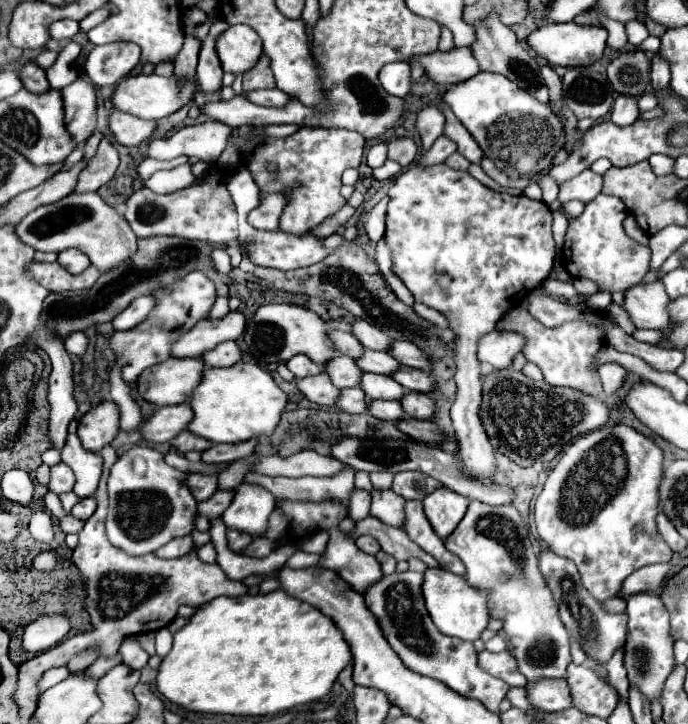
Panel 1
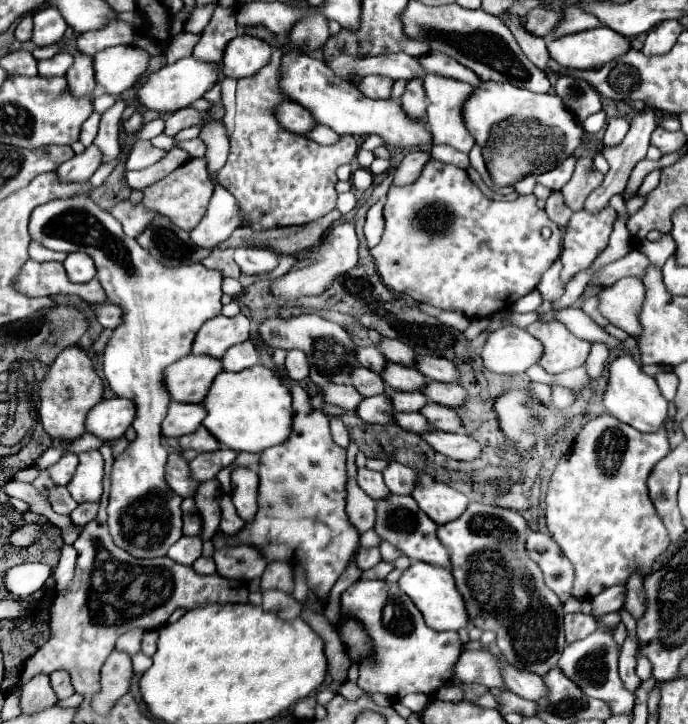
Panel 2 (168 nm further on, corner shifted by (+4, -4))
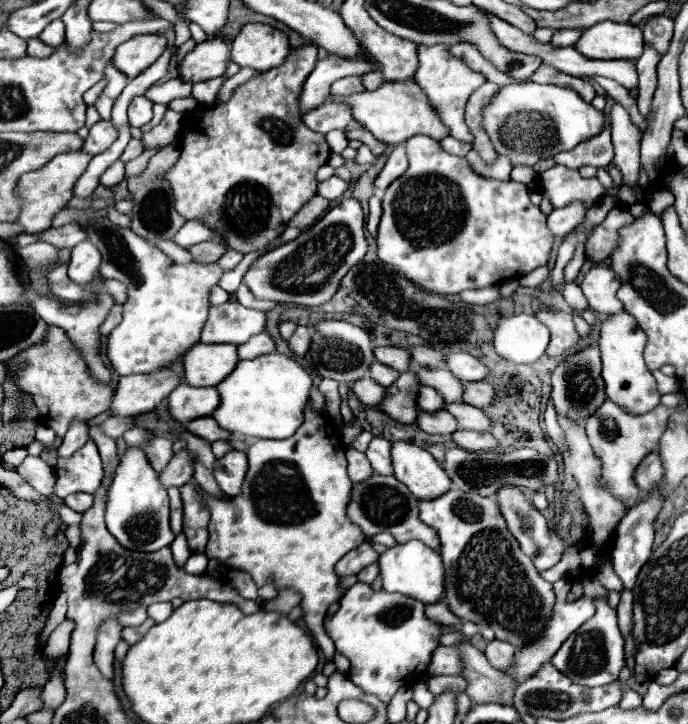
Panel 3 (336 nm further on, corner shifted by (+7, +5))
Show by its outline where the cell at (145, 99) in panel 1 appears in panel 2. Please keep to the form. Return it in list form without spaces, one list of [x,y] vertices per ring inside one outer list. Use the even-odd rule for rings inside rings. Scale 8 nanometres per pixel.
[[[189,56],[189,58],[183,58],[183,60],[175,62],[175,64],[163,66],[159,72],[149,74],[147,82],[139,90],[139,100],[141,100],[143,106],[147,106],[151,110],[157,110],[161,114],[175,112],[175,110],[181,110],[181,108],[189,106],[191,102],[199,100],[217,82],[219,82],[217,64],[209,64],[209,62],[203,62],[203,60],[197,60],[197,58]]]

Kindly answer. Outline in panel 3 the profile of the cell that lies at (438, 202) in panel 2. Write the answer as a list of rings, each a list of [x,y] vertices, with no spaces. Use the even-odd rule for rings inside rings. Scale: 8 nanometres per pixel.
[[[416,135],[416,137],[410,137],[406,141],[406,151],[408,151],[408,161],[410,161],[410,167],[408,171],[398,177],[384,193],[384,199],[382,199],[382,219],[380,219],[380,225],[378,225],[378,235],[376,235],[376,243],[378,243],[378,257],[380,261],[396,267],[402,275],[406,275],[414,285],[418,285],[420,289],[426,289],[430,293],[438,293],[438,295],[456,295],[464,289],[480,289],[480,287],[490,287],[490,285],[498,285],[498,283],[504,283],[508,279],[520,279],[522,275],[530,273],[532,269],[540,267],[540,265],[546,265],[548,259],[550,259],[550,253],[552,253],[552,247],[554,247],[554,237],[552,233],[548,233],[548,227],[546,227],[546,215],[540,211],[540,207],[532,205],[530,201],[530,195],[528,195],[528,189],[526,185],[522,183],[514,183],[514,181],[496,181],[496,179],[486,179],[486,177],[480,177],[476,175],[468,161],[464,157],[454,157],[454,155],[448,155],[440,143],[432,137],[426,137],[426,135]]]

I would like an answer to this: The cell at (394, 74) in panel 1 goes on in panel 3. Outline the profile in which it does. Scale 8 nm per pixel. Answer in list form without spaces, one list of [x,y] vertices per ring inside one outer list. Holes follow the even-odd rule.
[[[342,77],[332,85],[332,95],[348,95],[354,91],[364,91],[362,77]]]

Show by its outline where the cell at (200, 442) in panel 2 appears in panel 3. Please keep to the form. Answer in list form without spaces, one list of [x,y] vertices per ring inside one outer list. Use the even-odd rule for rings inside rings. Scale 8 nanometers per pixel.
[[[198,417],[194,421],[188,421],[186,423],[186,431],[190,431],[192,435],[200,437],[200,439],[206,439],[210,443],[218,441],[218,439],[230,439],[230,433],[222,427],[218,427],[218,423],[212,419],[212,417]]]

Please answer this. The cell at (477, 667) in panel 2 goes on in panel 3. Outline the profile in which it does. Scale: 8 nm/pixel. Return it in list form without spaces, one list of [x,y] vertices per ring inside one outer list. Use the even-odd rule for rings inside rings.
[[[444,647],[436,649],[432,655],[432,663],[428,667],[430,675],[460,675],[460,653],[456,653],[456,647]]]

